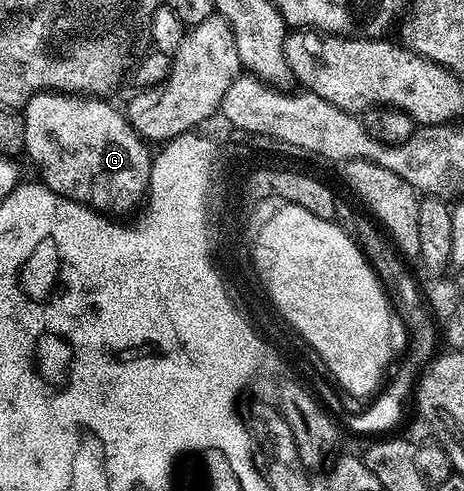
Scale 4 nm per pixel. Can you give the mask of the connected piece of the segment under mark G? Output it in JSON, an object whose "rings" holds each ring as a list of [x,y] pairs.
{"rings":[[[45,92],[43,94],[35,94],[27,104],[22,107],[22,117],[24,120],[24,154],[26,158],[36,165],[36,170],[40,173],[39,181],[48,189],[53,190],[58,196],[68,198],[72,202],[80,202],[83,206],[90,206],[97,212],[103,212],[108,216],[124,216],[120,214],[128,214],[136,205],[145,201],[148,192],[148,182],[152,178],[152,160],[153,155],[148,154],[149,147],[146,145],[145,139],[141,138],[132,126],[128,123],[127,117],[123,113],[120,114],[114,107],[100,96],[73,96],[71,94],[58,94],[55,92]]]}

